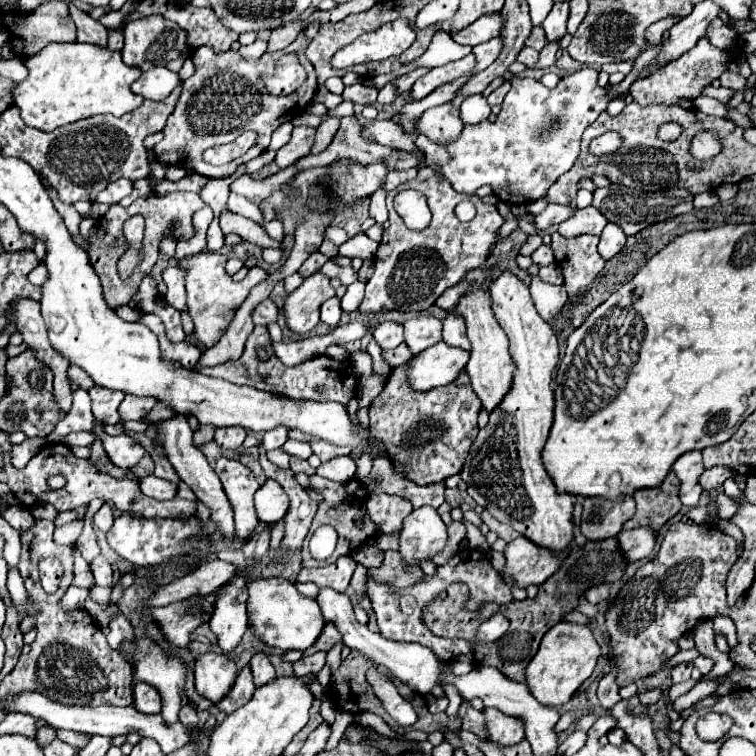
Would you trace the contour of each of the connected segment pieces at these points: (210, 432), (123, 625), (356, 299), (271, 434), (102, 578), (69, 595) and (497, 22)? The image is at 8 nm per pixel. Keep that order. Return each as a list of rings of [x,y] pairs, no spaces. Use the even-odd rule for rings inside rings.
[[[200,425],[200,429],[194,433],[194,445],[202,445],[202,443],[208,443],[208,441],[212,441],[212,437],[214,437],[214,427],[210,427],[210,425]]]
[[[118,615],[116,619],[112,619],[112,623],[108,625],[110,633],[108,633],[108,645],[116,651],[118,643],[122,643],[122,639],[134,639],[134,631],[130,621],[124,615]]]
[[[357,280],[350,287],[348,287],[348,293],[341,299],[341,307],[343,311],[352,312],[359,308],[364,298],[365,283]]]
[[[274,427],[274,431],[266,431],[262,445],[266,449],[280,449],[288,441],[288,431],[286,427]]]
[[[98,555],[94,561],[92,561],[92,573],[94,573],[94,581],[96,581],[96,585],[110,585],[110,581],[112,581],[112,569],[110,569],[110,563],[102,557],[102,555]]]
[[[70,587],[70,589],[66,591],[64,599],[62,599],[62,605],[68,607],[68,609],[70,609],[70,607],[72,607],[72,609],[80,609],[80,607],[84,607],[86,595],[88,595],[88,589],[84,589],[84,587]]]
[[[484,15],[482,19],[474,21],[470,27],[464,27],[462,31],[450,33],[450,37],[460,43],[460,45],[478,45],[484,43],[486,39],[494,39],[500,35],[500,27],[502,27],[502,15]]]

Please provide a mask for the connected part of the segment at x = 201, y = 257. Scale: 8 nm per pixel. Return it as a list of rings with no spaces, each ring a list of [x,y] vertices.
[[[202,251],[190,259],[178,261],[178,267],[186,271],[184,287],[186,287],[186,297],[188,297],[188,313],[194,321],[194,333],[192,333],[192,337],[188,337],[188,343],[192,343],[192,345],[196,345],[196,343],[204,343],[206,347],[216,345],[220,341],[220,337],[224,335],[226,327],[230,325],[230,321],[234,319],[236,309],[248,297],[250,289],[254,285],[258,285],[260,281],[264,281],[268,275],[264,269],[254,267],[248,271],[244,281],[234,283],[232,277],[224,271],[224,263],[226,263],[224,255],[212,253],[212,251]]]

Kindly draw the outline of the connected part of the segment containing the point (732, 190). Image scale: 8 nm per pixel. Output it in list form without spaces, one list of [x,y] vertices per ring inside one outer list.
[[[724,184],[720,185],[720,189],[718,189],[716,193],[718,193],[721,202],[728,202],[729,200],[734,199],[738,190],[738,184]]]

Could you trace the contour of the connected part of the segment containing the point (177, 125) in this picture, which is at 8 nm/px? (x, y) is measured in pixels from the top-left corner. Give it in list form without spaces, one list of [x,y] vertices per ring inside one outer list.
[[[198,47],[192,51],[190,59],[196,71],[182,83],[182,95],[164,127],[164,139],[158,145],[224,145],[234,141],[242,131],[252,129],[258,133],[258,141],[248,153],[248,159],[254,159],[268,149],[272,131],[284,121],[284,115],[288,115],[308,91],[316,93],[316,71],[308,65],[308,79],[300,89],[288,97],[268,95],[258,75],[274,69],[278,55],[266,53],[260,59],[244,59],[238,51],[216,55],[208,47]]]

